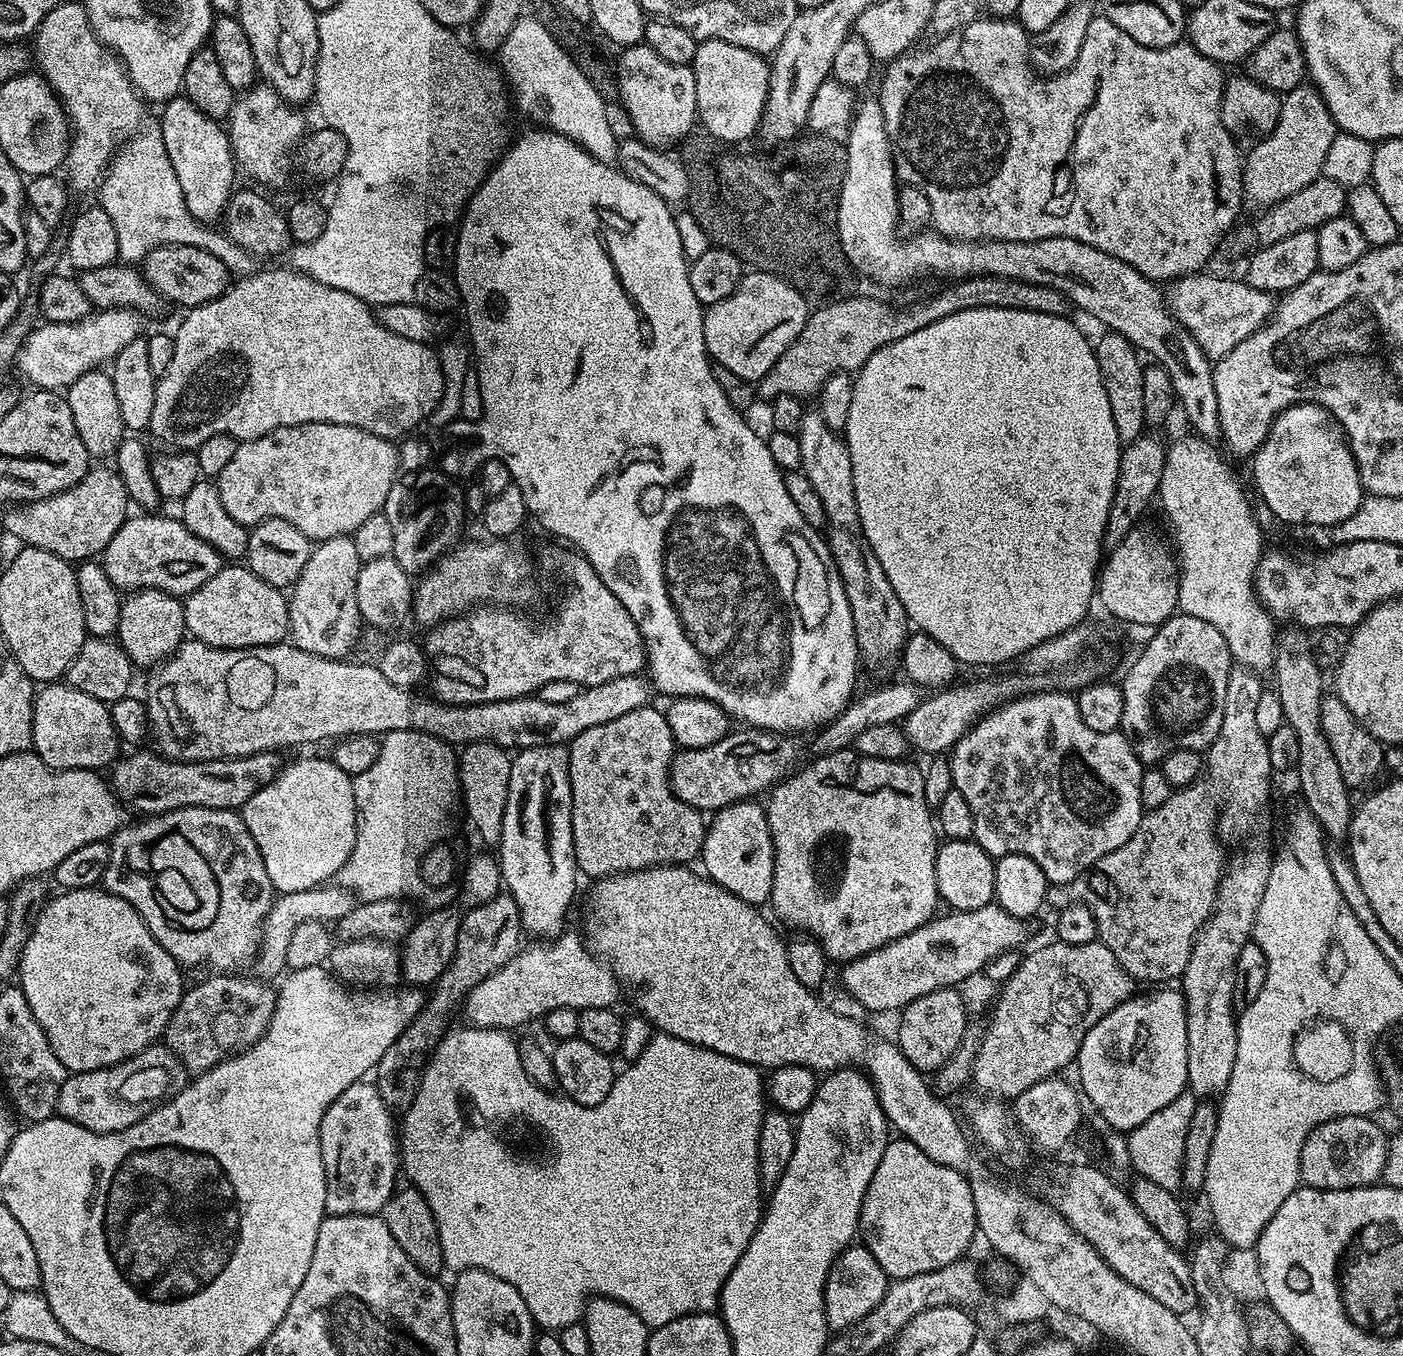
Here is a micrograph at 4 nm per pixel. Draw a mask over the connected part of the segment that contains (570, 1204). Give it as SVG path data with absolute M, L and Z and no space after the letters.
M639 1014L629 1015L623 1024L622 1046L619 1055L626 1060L634 1060L623 1069L628 1076L628 1088L620 1088L620 1118L636 1130L636 1160L628 1160L628 1176L620 1176L620 1192L636 1192L636 1256L572 1256L572 1248L580 1248L580 1232L588 1232L588 1224L580 1224L580 1216L612 1216L612 1184L604 1184L604 1176L596 1176L596 1168L580 1168L580 1160L564 1160L564 1152L556 1152L556 1136L564 1136L564 1128L580 1128L580 1112L572 1112L574 1103L563 1094L540 1088L522 1070L518 1062L517 1041L511 1040L507 1031L498 1028L478 1028L463 1026L457 1032L449 1031L436 1045L424 1075L420 1078L420 1088L414 1102L403 1113L404 1132L399 1133L400 1158L403 1175L408 1175L411 1187L424 1197L438 1222L438 1234L442 1242L443 1263L455 1270L481 1268L502 1282L510 1282L526 1302L533 1321L541 1329L559 1330L577 1323L581 1319L584 1306L589 1298L606 1296L625 1304L649 1329L666 1326L679 1316L689 1316L695 1312L712 1312L719 1305L720 1291L738 1258L746 1250L753 1234L760 1227L762 1215L762 1189L760 1187L760 1163L758 1162L758 1130L766 1111L766 1080L761 1069L754 1064L718 1054L709 1048L679 1040L673 1036L654 1034L651 1024Z

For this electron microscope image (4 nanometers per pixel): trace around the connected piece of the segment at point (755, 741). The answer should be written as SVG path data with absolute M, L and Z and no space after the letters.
M750 727L740 731L744 732L729 731L714 746L677 751L670 765L670 783L679 800L692 808L719 810L727 804L755 797L755 792L763 788L771 789L793 767L791 764L800 752L795 735Z

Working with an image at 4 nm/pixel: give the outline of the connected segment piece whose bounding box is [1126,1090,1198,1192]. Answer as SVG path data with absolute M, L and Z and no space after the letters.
M1185 1090L1170 1102L1170 1106L1162 1106L1158 1114L1150 1114L1142 1126L1138 1126L1132 1132L1127 1133L1129 1158L1132 1159L1132 1168L1143 1179L1150 1182L1158 1182L1166 1190L1176 1192L1181 1187L1182 1158L1186 1150L1186 1134L1190 1130L1190 1118L1194 1118L1194 1110L1198 1103L1198 1097Z

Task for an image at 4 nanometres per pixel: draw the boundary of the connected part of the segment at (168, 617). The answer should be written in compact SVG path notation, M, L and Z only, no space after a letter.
M142 588L123 597L120 605L120 621L116 627L118 642L132 659L145 670L164 663L186 636L184 627L184 605L175 596L157 588Z

